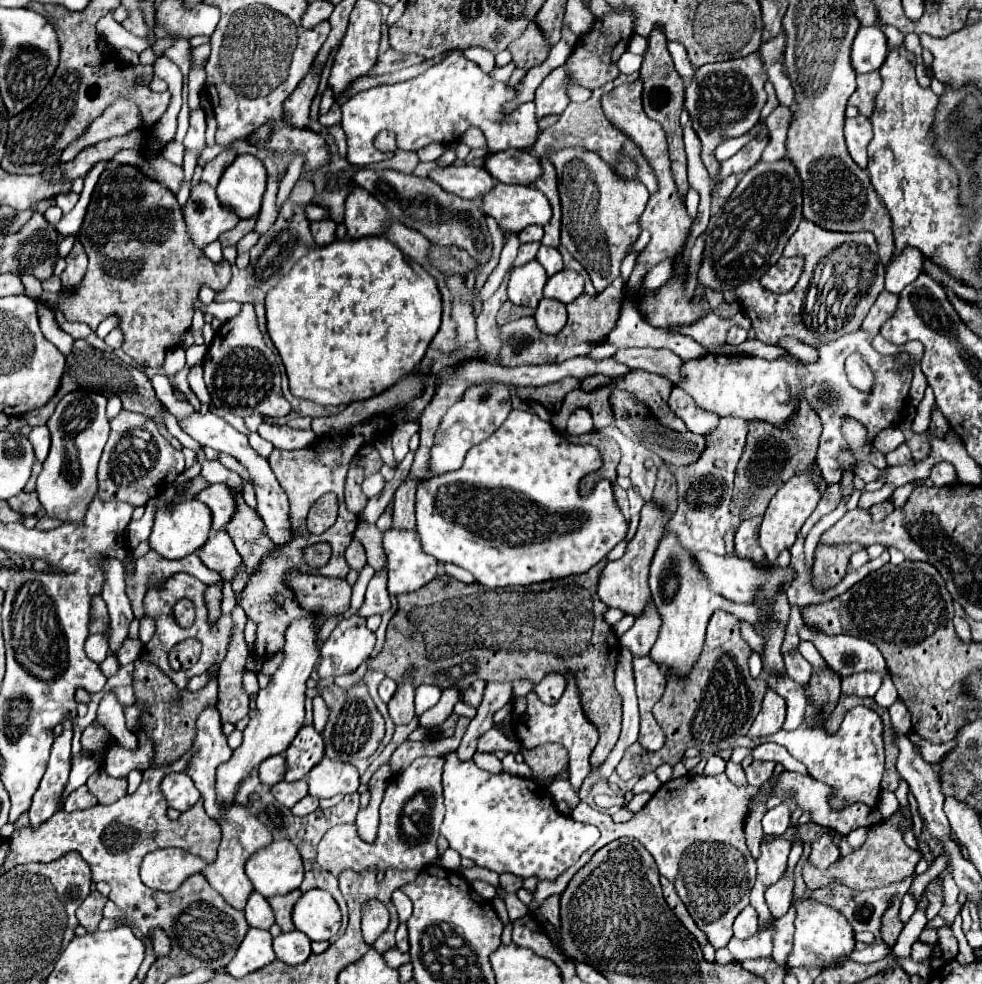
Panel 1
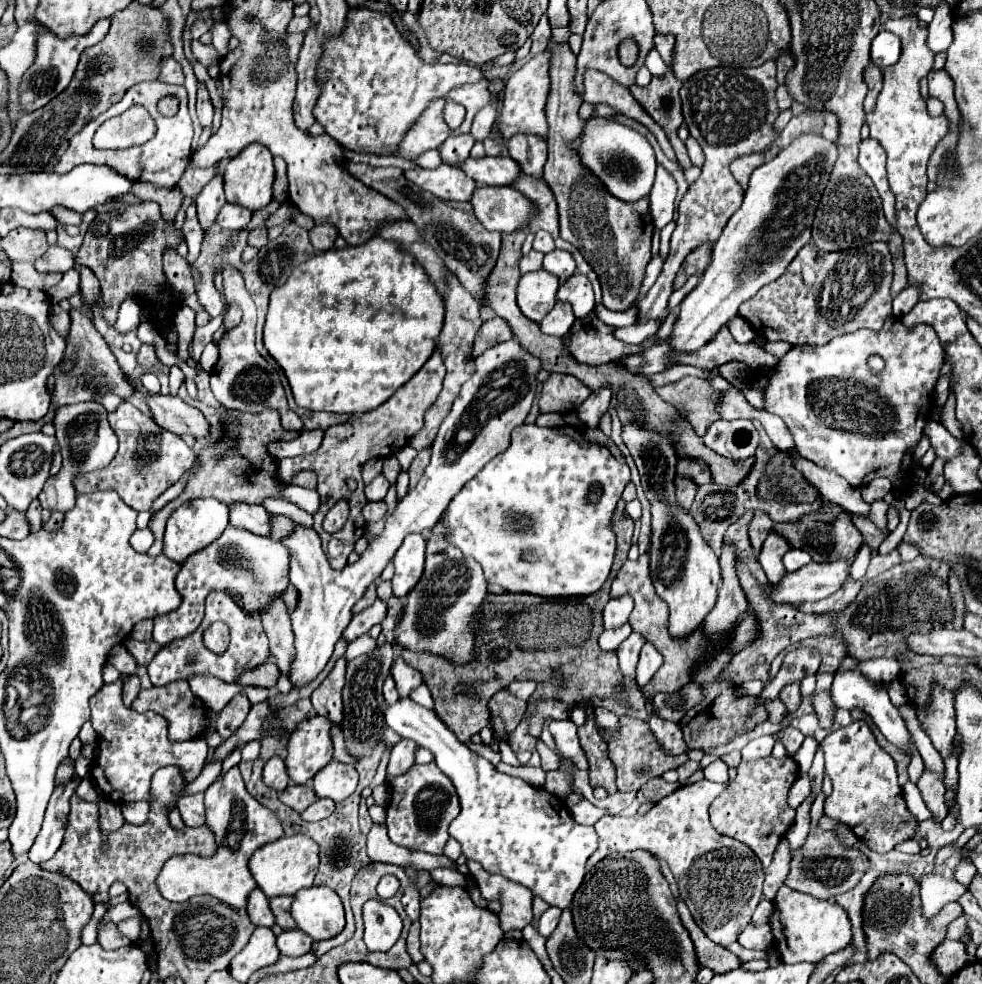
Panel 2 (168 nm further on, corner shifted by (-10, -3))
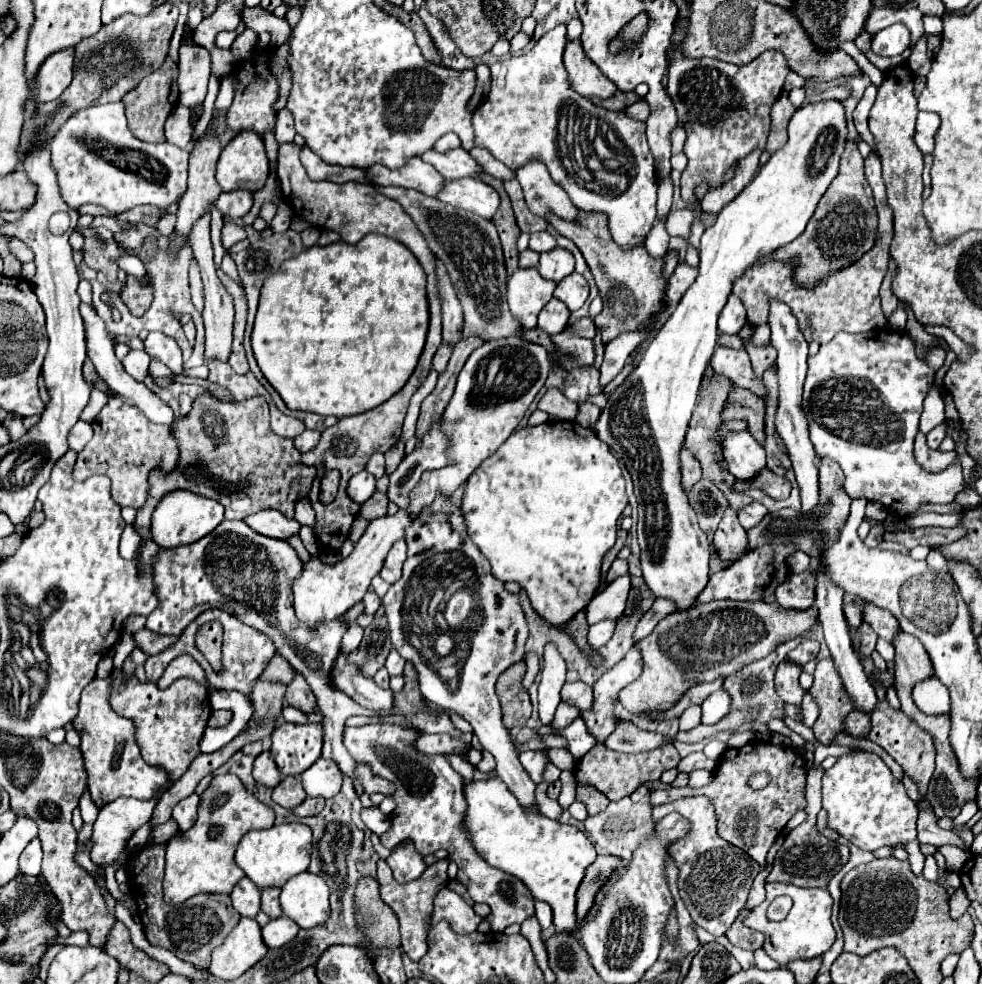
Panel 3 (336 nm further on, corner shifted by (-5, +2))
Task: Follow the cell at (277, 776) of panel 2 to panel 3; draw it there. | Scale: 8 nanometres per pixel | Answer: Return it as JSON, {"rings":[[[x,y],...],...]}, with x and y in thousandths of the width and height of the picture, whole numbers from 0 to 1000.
{"rings":[[[267,764],[265,768],[261,768],[257,789],[263,797],[269,797],[273,801],[279,801],[285,795],[285,783],[281,774],[275,770],[275,764]]]}

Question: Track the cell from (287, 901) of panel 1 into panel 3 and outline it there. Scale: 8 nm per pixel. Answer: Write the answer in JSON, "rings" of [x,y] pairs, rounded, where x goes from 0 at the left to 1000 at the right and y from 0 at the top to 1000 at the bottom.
{"rings":[[[283,900],[267,904],[267,927],[271,927],[275,933],[287,931],[287,923],[285,923],[283,911],[285,911],[285,902]]]}

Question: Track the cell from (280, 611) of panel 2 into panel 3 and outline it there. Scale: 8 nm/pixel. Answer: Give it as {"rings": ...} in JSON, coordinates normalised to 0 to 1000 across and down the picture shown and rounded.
{"rings":[[[301,685],[297,695],[293,695],[291,701],[291,715],[297,720],[303,720],[310,726],[322,724],[322,707],[318,705],[316,697],[312,695],[308,685]]]}

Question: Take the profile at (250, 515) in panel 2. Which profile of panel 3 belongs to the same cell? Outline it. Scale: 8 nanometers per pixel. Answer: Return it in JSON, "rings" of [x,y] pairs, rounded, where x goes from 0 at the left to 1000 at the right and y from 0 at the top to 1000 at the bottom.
{"rings":[[[265,518],[263,522],[253,524],[251,533],[263,543],[273,547],[283,547],[283,549],[293,549],[305,539],[305,533],[301,528],[293,528],[291,524],[279,518]]]}

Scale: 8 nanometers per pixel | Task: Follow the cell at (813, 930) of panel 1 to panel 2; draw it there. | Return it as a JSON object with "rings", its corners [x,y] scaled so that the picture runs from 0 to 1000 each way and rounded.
{"rings":[[[797,899],[789,912],[789,928],[785,930],[789,962],[797,979],[828,977],[834,979],[842,971],[860,964],[867,958],[867,936],[850,916],[836,916]]]}

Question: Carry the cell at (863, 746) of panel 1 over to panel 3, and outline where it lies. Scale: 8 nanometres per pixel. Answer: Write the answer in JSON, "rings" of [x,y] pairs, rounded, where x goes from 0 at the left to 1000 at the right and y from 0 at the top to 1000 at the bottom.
{"rings":[[[872,764],[853,770],[837,791],[837,821],[843,825],[843,841],[851,843],[866,858],[884,866],[898,860],[919,858],[931,888],[939,888],[941,870],[933,852],[933,817],[923,809],[919,795],[908,789],[896,768],[888,764]]]}

